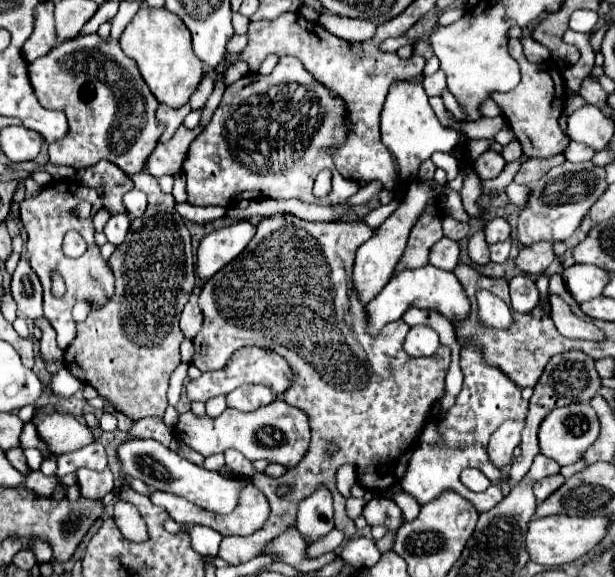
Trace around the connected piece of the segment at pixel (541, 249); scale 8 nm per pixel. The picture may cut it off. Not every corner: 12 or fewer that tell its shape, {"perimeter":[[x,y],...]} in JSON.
{"perimeter":[[552,244],[522,248],[514,264],[522,274],[542,274],[554,260]]}

